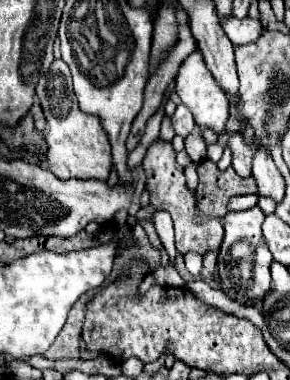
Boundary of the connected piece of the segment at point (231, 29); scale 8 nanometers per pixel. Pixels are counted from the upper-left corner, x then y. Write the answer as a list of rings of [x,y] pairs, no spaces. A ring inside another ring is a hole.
[[[220,16],[220,24],[226,32],[226,36],[230,38],[230,42],[234,46],[238,44],[246,44],[246,42],[252,42],[256,40],[260,34],[262,34],[262,24],[260,20],[254,20],[250,16],[246,16],[244,20],[238,20],[238,18],[222,18]]]

